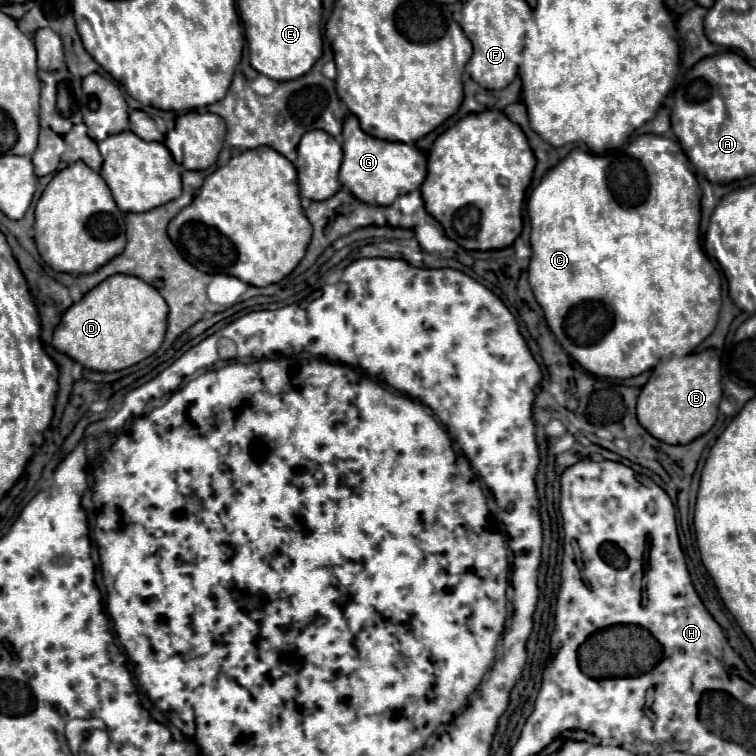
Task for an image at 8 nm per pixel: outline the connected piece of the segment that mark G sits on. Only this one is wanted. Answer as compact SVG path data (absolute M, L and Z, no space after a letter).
M349 115L345 119L341 136L343 163L339 181L342 188L349 189L359 201L369 205L391 205L399 195L421 187L423 177L427 175L427 157L414 144L371 137L359 127L359 119L355 115Z

